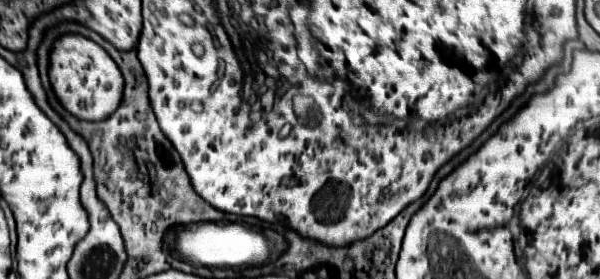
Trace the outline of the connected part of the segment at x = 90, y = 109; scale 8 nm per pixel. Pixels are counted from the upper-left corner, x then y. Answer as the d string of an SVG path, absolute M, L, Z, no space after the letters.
M63 34L61 38L55 40L53 50L49 54L49 82L57 100L63 104L63 108L75 118L87 120L87 122L99 122L111 116L119 108L119 102L123 98L123 74L115 66L115 60L99 44L95 44L93 40L81 34Z

